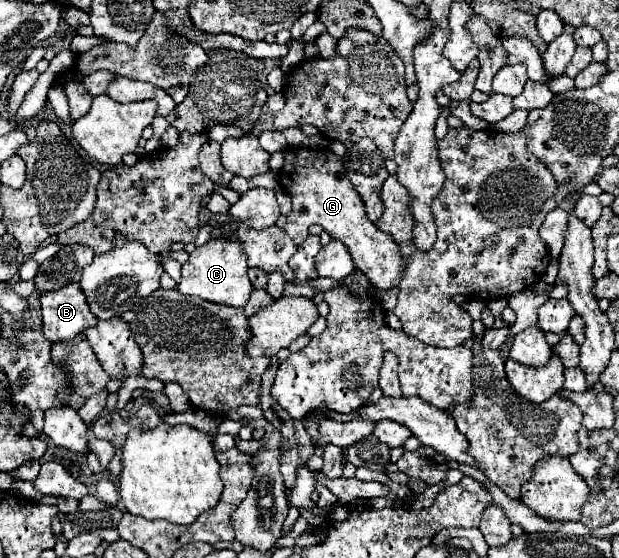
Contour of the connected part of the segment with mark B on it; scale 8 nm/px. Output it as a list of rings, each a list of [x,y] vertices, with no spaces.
[[[69,283],[61,291],[49,291],[41,295],[39,301],[43,313],[43,333],[51,343],[73,339],[85,329],[97,325],[79,283]]]

